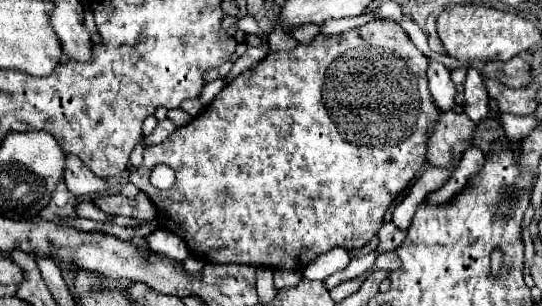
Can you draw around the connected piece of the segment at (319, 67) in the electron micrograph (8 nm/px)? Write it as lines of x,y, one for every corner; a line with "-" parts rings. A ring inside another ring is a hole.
369,21
363,27
353,27
339,37
325,37
319,33
311,43
297,43
297,47
291,51
271,51
255,67
243,71
231,83
227,83
213,99
213,103
199,113
199,117
193,117
187,125
175,129
173,135
163,143
147,147
141,167
131,173
129,179
155,203
159,227
183,237
191,253
203,261
247,263
255,267
301,271
301,267
315,261
321,253
329,251
335,245
341,245
349,251
359,249
375,237
383,223
383,213
397,197
401,197
409,189
411,181
417,177
421,165
425,163
427,133
435,123
435,117
439,117
439,107
435,105
427,89
427,63
429,59
415,47
409,35
395,21
-
159,163
165,163
175,171
175,183
169,191
161,191
149,183
151,171

